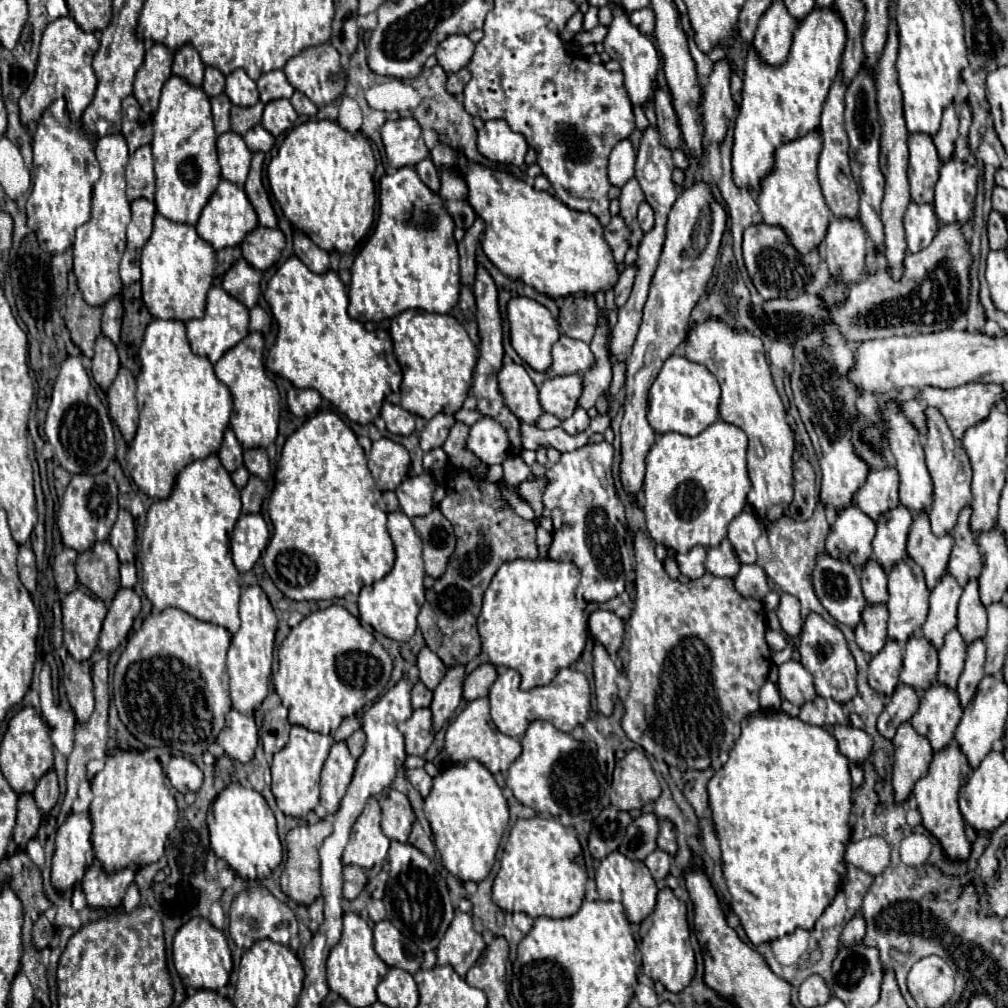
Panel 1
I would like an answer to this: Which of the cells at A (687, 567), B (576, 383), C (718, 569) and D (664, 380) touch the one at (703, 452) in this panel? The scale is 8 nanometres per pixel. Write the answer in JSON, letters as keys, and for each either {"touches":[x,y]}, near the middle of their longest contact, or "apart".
{"A":{"touches":[692,548]},"B":"apart","C":{"touches":[718,544]},"D":{"touches":[686,434]}}

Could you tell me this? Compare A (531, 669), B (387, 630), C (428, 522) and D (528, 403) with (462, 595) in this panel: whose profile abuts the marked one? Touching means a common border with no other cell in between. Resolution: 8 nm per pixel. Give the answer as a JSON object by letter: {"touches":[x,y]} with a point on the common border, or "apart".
{"A":{"touches":[485,591]},"B":{"touches":[420,608]},"C":{"touches":[454,539]},"D":"apart"}

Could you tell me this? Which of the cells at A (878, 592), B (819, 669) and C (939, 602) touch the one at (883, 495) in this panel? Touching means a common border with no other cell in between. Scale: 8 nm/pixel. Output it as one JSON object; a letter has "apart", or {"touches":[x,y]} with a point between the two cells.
{"A":"apart","B":"apart","C":"apart"}

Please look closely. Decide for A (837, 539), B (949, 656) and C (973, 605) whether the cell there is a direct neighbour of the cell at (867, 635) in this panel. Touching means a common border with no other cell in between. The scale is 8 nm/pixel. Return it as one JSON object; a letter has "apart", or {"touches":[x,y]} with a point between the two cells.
{"A":"apart","B":"apart","C":"apart"}

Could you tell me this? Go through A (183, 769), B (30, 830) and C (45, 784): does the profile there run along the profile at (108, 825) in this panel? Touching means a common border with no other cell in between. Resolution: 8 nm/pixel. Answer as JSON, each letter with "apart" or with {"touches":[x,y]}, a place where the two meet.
{"A":{"touches":[166,779]},"B":"apart","C":"apart"}

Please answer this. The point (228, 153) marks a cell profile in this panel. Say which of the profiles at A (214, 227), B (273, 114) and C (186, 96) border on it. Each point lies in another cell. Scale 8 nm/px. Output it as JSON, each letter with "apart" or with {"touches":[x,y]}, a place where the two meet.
{"A":{"touches":[232,182]},"B":"apart","C":{"touches":[217,157]}}

